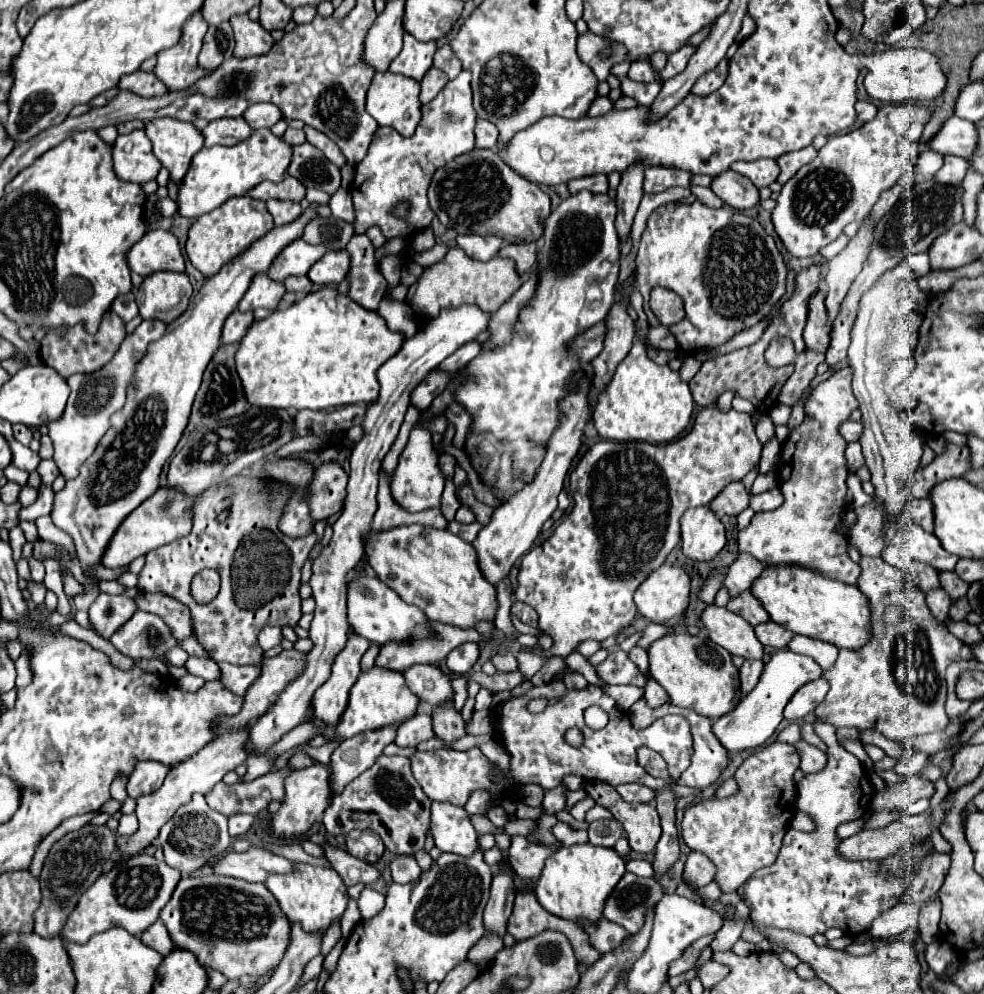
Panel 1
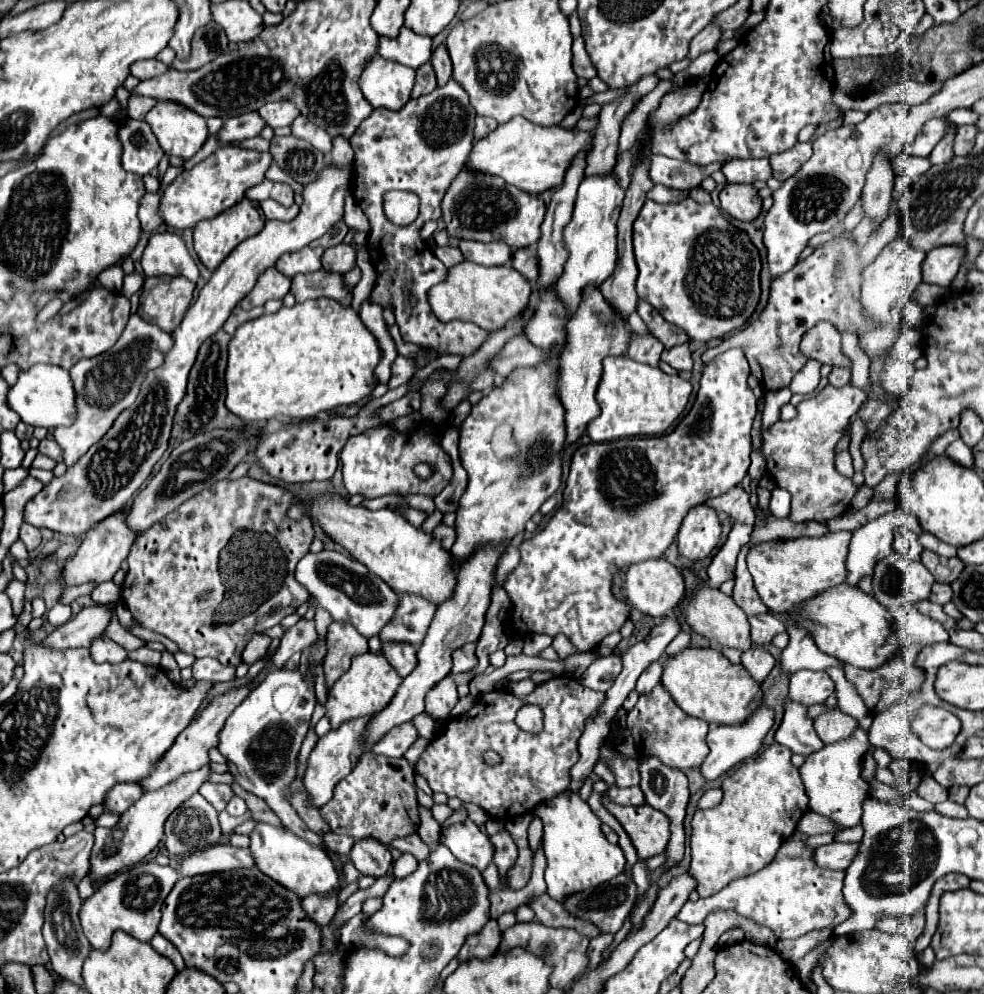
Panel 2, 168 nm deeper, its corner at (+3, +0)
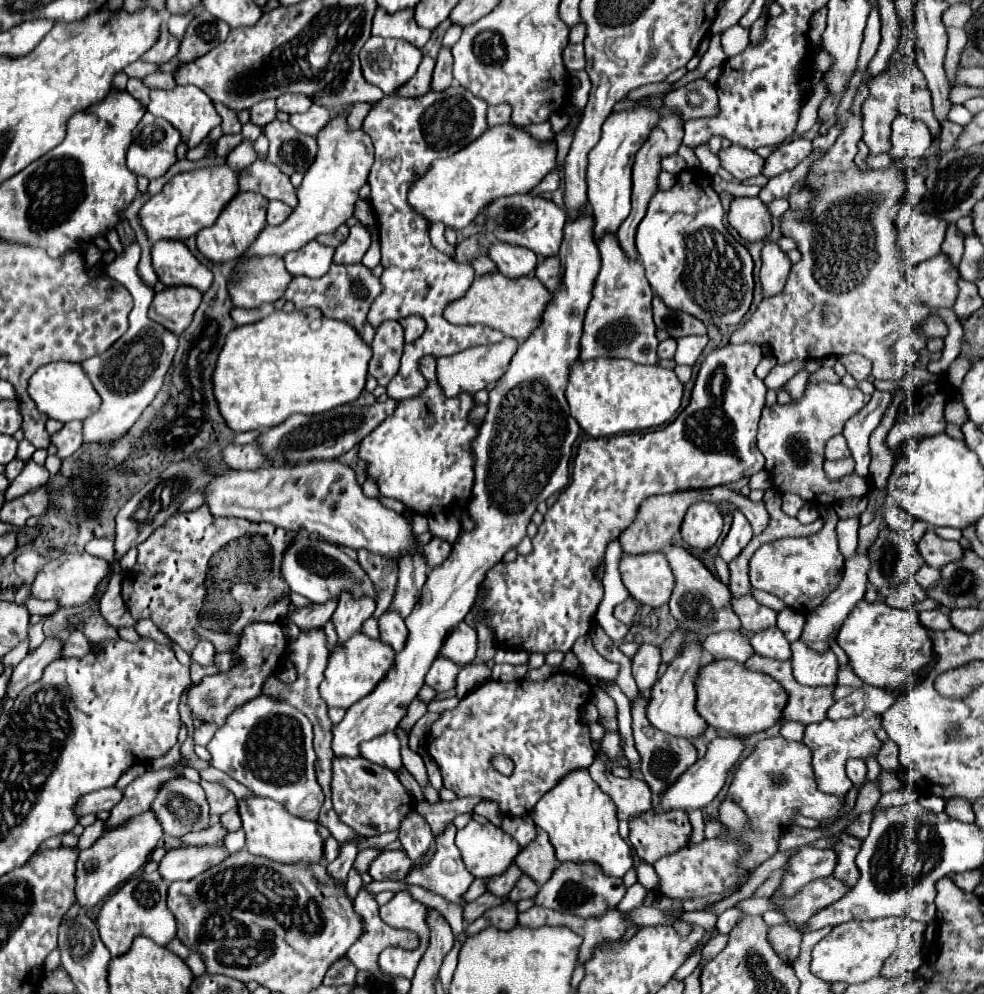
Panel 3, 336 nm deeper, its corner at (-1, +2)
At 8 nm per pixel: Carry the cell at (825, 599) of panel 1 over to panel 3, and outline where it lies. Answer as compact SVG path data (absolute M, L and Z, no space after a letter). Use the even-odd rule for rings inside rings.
M857 601L839 629L837 643L847 653L853 671L863 683L875 687L893 687L905 691L911 677L931 661L931 639L927 629L919 623L919 615L911 609L895 609L883 601Z

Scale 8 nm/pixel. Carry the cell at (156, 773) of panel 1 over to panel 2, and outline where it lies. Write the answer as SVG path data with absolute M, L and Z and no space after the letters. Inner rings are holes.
M117 783L117 787L113 787L113 791L109 791L105 797L105 811L119 815L127 811L127 807L131 807L137 799L141 799L141 795L143 789L137 783Z

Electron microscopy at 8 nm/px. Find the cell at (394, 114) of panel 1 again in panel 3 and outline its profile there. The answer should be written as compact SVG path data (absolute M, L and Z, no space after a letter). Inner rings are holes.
M371 37L359 57L365 81L377 85L385 95L391 95L415 75L423 55L405 41L381 41L381 37Z

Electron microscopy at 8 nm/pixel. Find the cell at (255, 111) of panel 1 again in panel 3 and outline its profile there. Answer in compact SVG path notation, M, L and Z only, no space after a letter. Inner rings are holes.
M285 93L281 97L277 97L277 109L283 113L305 113L311 107L309 97L305 95L297 95L297 93Z

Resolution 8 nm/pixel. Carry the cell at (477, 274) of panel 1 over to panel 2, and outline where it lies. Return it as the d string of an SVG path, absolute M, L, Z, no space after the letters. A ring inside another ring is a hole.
M469 261L449 269L449 275L443 283L435 285L429 291L429 303L433 313L441 321L471 321L485 331L497 331L497 327L505 327L509 319L517 319L521 311L525 311L531 295L531 283L523 279L521 273L517 273L513 267L483 267L473 265Z

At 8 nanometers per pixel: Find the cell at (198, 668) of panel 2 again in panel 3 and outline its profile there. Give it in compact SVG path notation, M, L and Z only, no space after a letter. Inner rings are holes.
M199 641L197 647L191 653L191 659L195 663L199 663L201 667L209 667L209 665L215 667L215 661L213 661L215 659L215 649L213 649L213 645L207 643L207 641Z

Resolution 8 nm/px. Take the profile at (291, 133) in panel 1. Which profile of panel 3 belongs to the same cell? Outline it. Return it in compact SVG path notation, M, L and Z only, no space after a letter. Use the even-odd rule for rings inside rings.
M241 134L223 135L216 143L215 152L220 157L227 157L236 146L238 146L243 137Z

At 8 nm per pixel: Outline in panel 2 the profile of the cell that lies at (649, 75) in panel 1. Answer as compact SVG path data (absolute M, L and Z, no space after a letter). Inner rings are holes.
M647 75L633 87L627 87L627 95L611 101L609 105L601 107L599 125L593 131L593 149L587 155L587 169L585 175L605 175L611 173L615 167L617 147L619 147L619 133L623 119L633 109L635 101L645 93L653 91L659 83L657 75Z

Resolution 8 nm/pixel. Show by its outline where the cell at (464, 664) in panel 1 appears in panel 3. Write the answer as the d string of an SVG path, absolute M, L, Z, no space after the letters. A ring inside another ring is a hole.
M465 621L453 629L441 647L441 657L457 663L459 667L469 665L477 655L477 633Z

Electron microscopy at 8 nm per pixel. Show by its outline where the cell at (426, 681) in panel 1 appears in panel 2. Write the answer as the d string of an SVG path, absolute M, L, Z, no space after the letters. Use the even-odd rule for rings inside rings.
M381 643L383 645L383 657L395 667L395 671L405 677L413 671L417 665L415 647L409 647L409 643Z

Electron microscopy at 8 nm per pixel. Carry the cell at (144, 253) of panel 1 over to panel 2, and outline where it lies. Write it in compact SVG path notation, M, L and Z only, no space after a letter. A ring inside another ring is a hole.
M169 231L151 235L143 251L141 265L147 277L171 275L171 277L185 277L193 283L197 283L199 279L199 269L191 259L183 239Z

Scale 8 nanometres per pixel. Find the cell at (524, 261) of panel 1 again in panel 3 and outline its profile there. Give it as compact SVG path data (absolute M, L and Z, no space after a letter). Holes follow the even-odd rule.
M541 257L541 261L535 267L535 277L549 289L557 289L559 285L559 259L557 257Z

